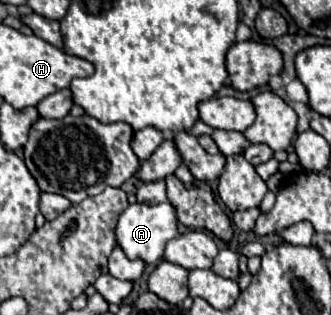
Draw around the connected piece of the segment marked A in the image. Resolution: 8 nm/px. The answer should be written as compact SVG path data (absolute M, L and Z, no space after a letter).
M166 201L160 205L144 205L144 203L134 203L124 209L118 217L116 225L116 245L124 251L128 259L142 259L148 265L154 265L162 259L164 247L170 239L178 237L178 221L174 215L174 207Z

